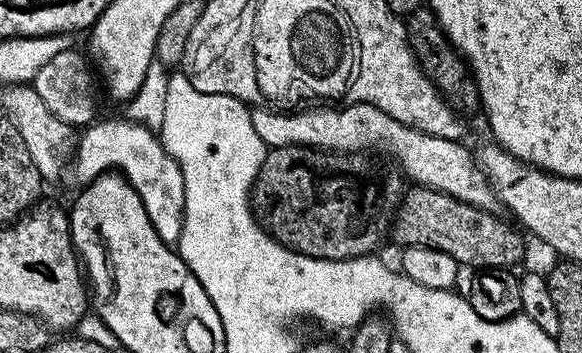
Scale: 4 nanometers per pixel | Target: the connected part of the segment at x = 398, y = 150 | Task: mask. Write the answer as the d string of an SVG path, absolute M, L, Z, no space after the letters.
M347 103L340 107L324 107L321 109L295 109L291 112L289 111L271 111L269 107L256 107L250 111L250 120L252 121L252 129L256 131L256 137L260 137L260 141L266 144L267 148L271 147L317 147L323 151L341 151L343 153L374 153L370 151L383 151L386 155L391 155L396 162L402 166L402 171L407 175L408 178L414 179L413 181L417 186L420 187L431 187L437 191L443 191L448 193L452 197L456 197L460 201L468 201L473 207L485 207L487 209L493 208L496 203L496 196L489 186L483 185L481 187L478 182L483 182L484 176L476 162L475 156L473 154L469 155L468 152L462 148L463 144L461 142L452 139L441 139L435 135L424 135L419 132L412 130L410 127L405 127L400 121L396 121L392 117L388 117L388 113L384 113L380 109L376 109L376 105L371 103Z

